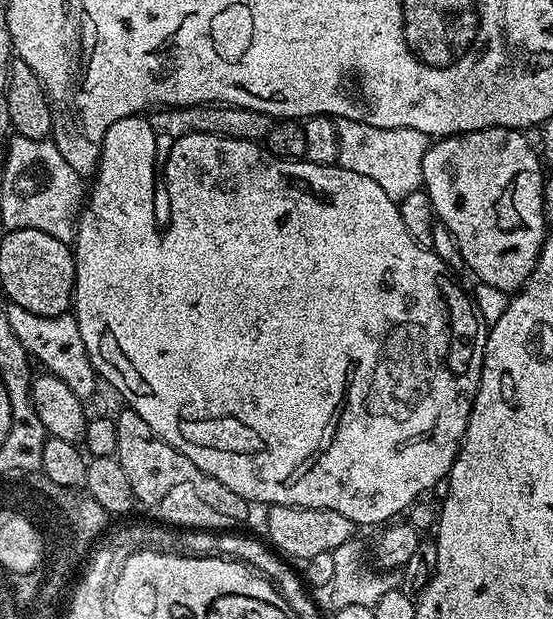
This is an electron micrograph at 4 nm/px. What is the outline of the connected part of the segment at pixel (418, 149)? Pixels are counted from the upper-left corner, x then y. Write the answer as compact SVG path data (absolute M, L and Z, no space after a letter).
M336 120L339 133L339 153L336 166L351 169L351 173L363 173L387 193L387 197L400 201L407 193L415 193L423 187L423 157L431 142L430 136L419 129L379 129L375 125L363 125L363 121Z

